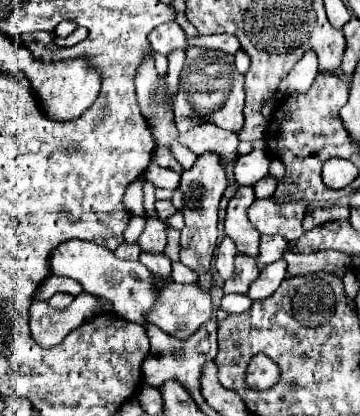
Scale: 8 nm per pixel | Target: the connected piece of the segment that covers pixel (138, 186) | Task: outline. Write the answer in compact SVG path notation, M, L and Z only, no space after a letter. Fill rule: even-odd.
M138 177L126 191L126 209L132 213L132 215L146 215L144 213L144 183L146 183L146 177Z

